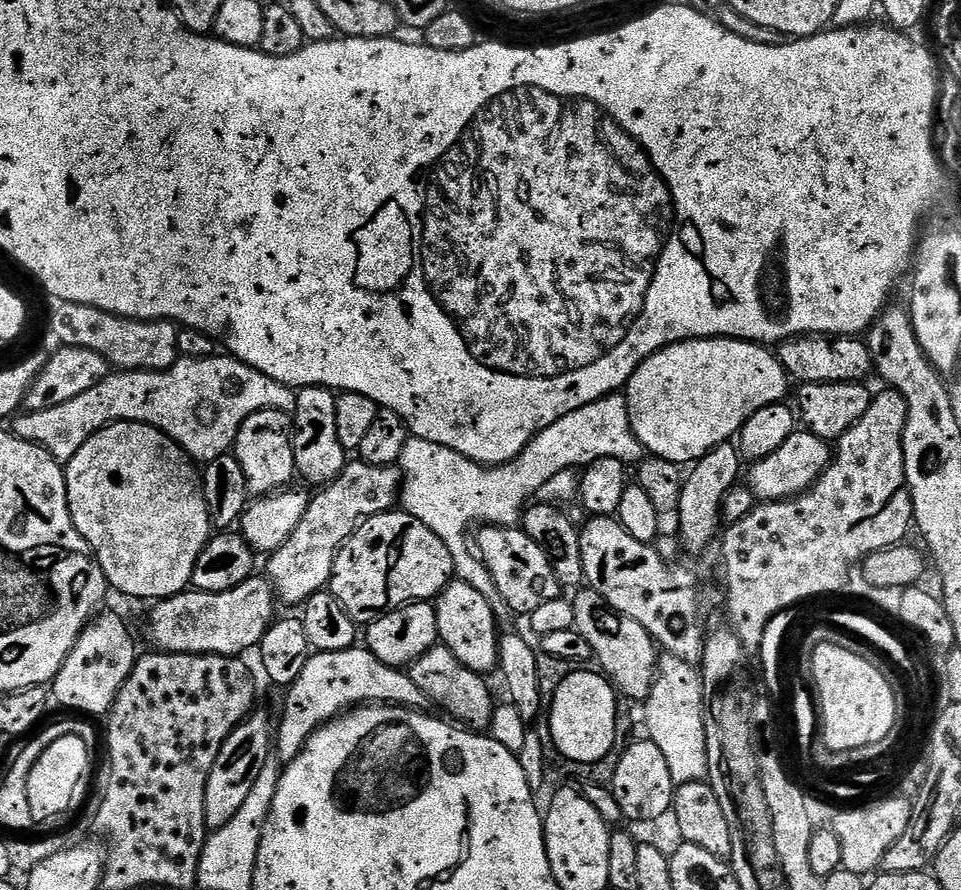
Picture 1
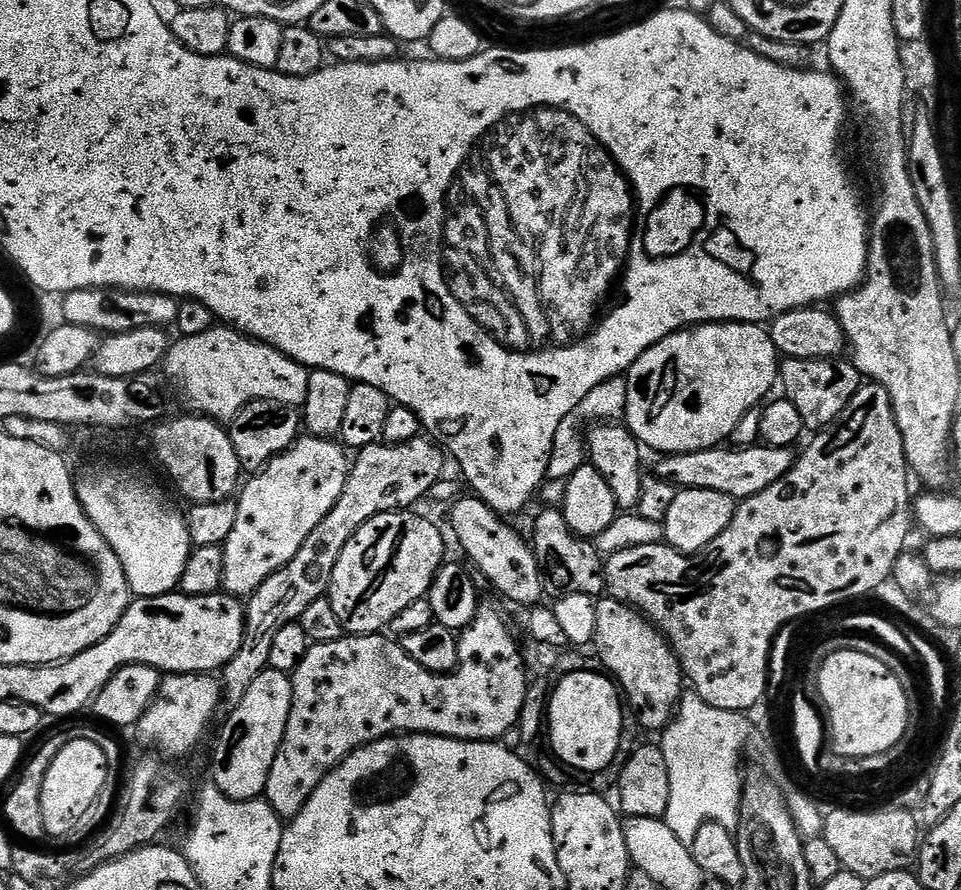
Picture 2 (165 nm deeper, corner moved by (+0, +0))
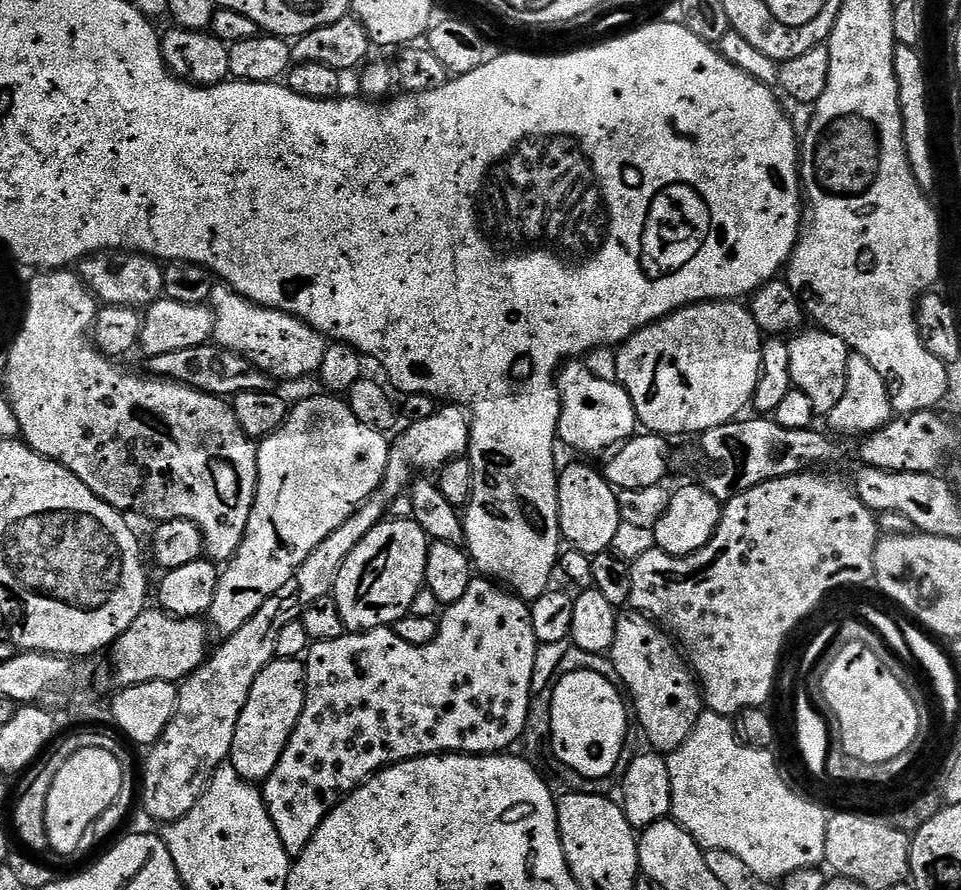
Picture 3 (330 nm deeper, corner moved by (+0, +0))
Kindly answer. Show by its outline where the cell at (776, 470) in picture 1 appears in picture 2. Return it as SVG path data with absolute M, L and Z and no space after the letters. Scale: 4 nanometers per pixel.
M717 446L697 452L661 455L654 472L666 482L676 485L677 489L718 490L718 494L732 496L739 502L766 490L766 486L774 486L778 478L792 469L796 457L797 453L792 448L753 446L733 450L728 446Z

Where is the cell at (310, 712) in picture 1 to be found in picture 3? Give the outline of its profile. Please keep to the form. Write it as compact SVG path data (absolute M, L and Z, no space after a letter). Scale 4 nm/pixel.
M473 578L466 594L458 598L458 602L447 605L438 620L438 631L429 644L410 646L410 642L402 642L391 627L375 628L372 632L354 632L334 638L330 642L315 641L306 653L304 665L304 709L298 718L298 726L294 734L290 734L290 742L278 758L278 766L263 781L262 791L264 805L274 822L274 830L278 830L278 838L282 838L282 846L289 857L295 858L312 841L312 835L328 816L328 811L349 796L358 786L362 786L376 772L397 764L403 760L413 760L419 756L435 756L437 754L500 754L510 742L525 735L524 727L528 724L528 707L534 703L531 694L531 678L533 677L535 652L537 650L536 635L532 625L532 609L519 596L505 590L499 583L487 578Z

